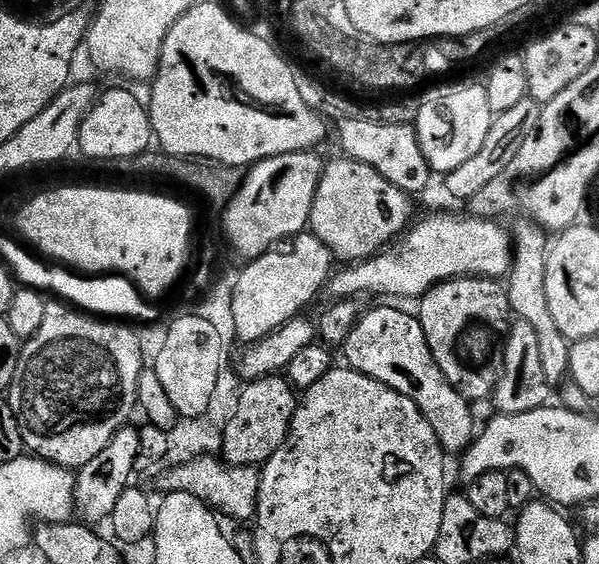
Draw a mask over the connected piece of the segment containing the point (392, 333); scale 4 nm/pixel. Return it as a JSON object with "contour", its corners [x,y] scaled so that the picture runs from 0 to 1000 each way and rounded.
{"contour":[[[631,544],[603,557],[571,621],[579,649],[618,672],[636,676],[658,693],[678,700],[705,729],[743,805],[773,805],[798,768],[798,752],[788,741],[790,720],[738,665],[711,606],[710,587],[693,557],[658,544]]]}

